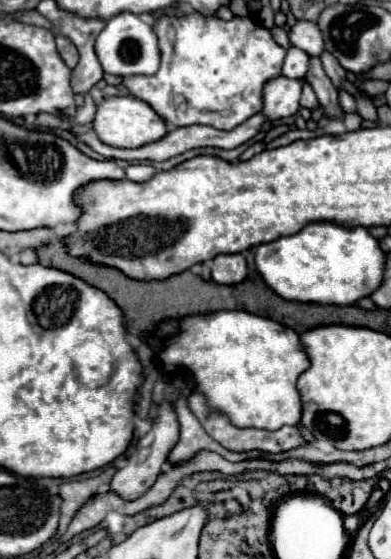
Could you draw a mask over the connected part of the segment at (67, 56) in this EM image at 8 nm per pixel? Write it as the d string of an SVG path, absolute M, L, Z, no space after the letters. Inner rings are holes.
M56 36L56 50L58 50L60 58L64 60L64 64L68 68L76 66L76 62L78 62L78 50L76 50L76 46L72 46L72 42L68 38Z

